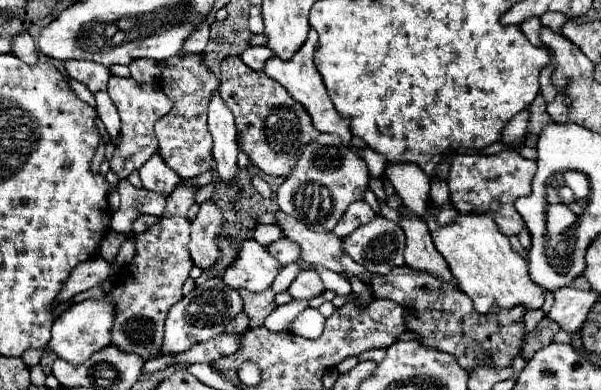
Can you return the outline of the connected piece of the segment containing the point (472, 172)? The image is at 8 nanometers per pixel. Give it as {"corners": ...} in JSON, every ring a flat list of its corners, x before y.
{"corners":[[501,151,499,155,481,153,455,153,451,155,451,169,447,175,447,185,451,193,451,203,461,213,485,213,493,209,495,223,501,233,517,235,525,223,515,209,515,199,531,193,531,179,535,175,535,161,521,157,517,151]]}

